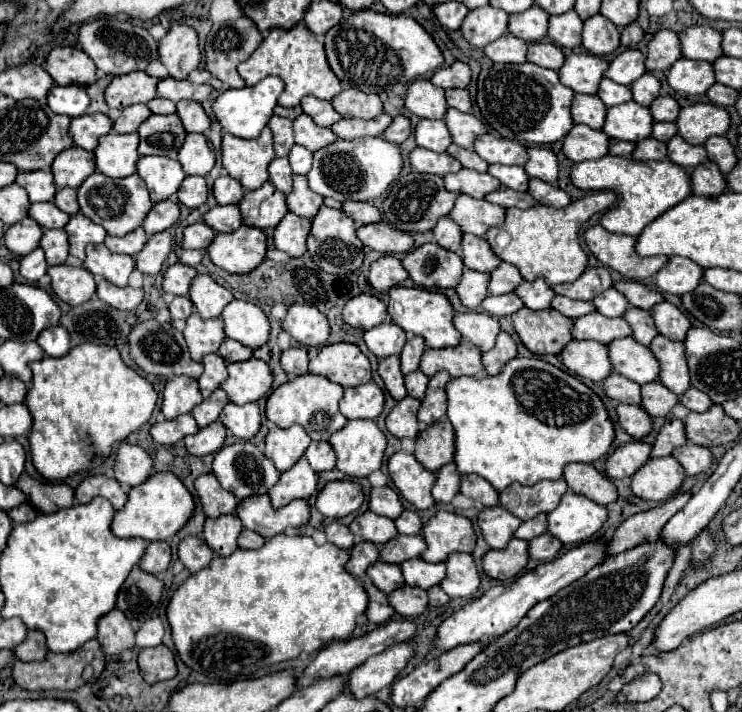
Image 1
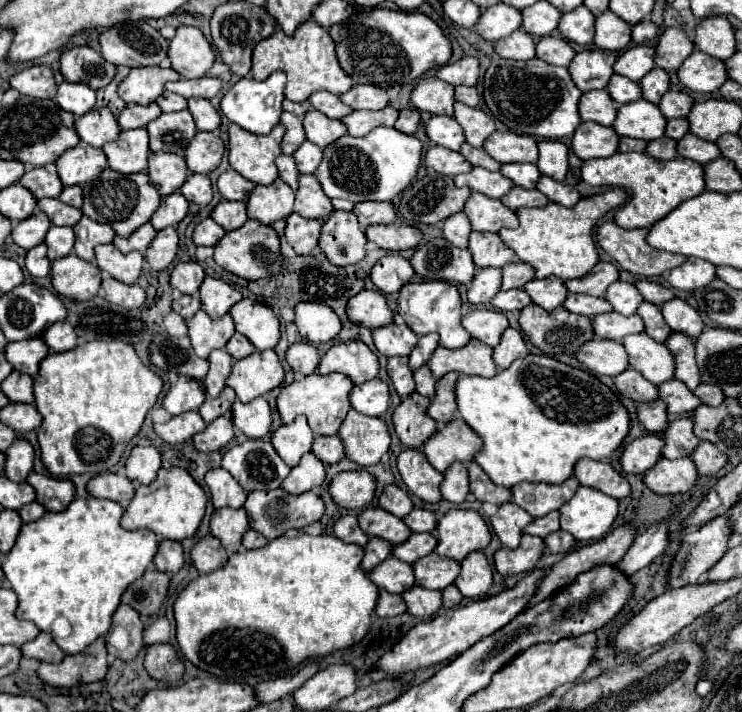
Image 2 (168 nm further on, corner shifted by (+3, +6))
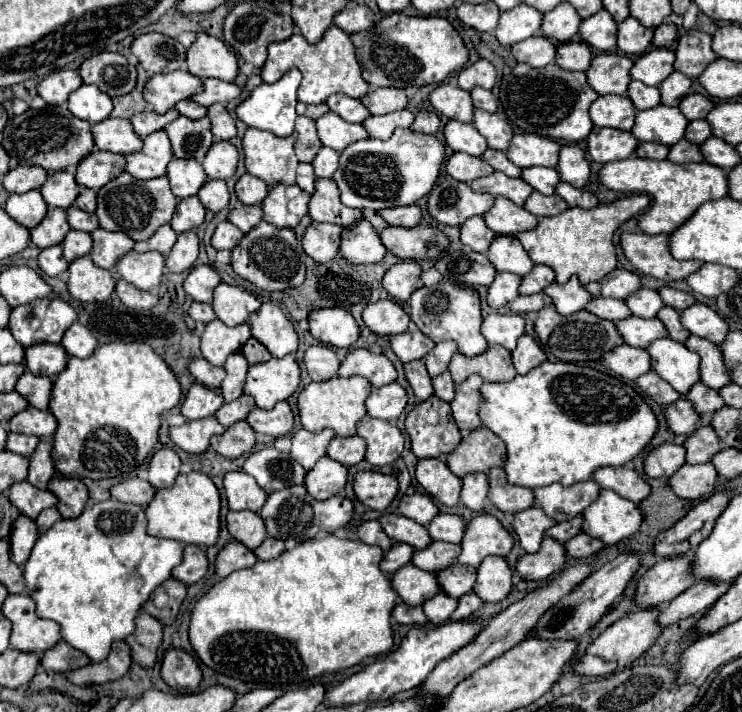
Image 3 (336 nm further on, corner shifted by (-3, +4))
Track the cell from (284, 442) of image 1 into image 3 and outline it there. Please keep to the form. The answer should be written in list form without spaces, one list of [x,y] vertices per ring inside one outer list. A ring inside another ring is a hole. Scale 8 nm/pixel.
[[[298,430],[294,436],[292,436],[292,450],[290,454],[306,468],[310,470],[324,454],[326,454],[326,448],[330,444],[330,440],[334,438],[336,434],[332,430],[322,430],[318,434],[312,434],[308,430]]]

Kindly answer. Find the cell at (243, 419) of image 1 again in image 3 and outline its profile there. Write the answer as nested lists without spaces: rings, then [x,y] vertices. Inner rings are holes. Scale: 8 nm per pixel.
[[[280,402],[272,410],[254,408],[248,414],[248,424],[256,432],[264,432],[264,434],[270,434],[270,436],[278,438],[278,436],[286,436],[286,434],[292,432],[292,428],[294,428],[294,414],[292,414],[288,402]]]

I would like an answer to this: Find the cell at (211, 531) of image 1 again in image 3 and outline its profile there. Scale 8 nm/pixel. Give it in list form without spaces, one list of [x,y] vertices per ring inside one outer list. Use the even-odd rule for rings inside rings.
[[[252,510],[228,512],[226,522],[228,522],[230,534],[252,550],[256,550],[266,538],[266,526],[258,512],[252,512]]]

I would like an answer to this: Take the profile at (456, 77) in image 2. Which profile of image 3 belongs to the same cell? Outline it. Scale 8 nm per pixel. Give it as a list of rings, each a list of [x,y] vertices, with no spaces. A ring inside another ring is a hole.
[[[480,58],[476,64],[472,66],[466,66],[460,74],[458,74],[458,86],[468,86],[466,90],[472,90],[472,86],[482,86],[482,88],[494,88],[498,80],[498,74],[496,74],[496,68],[492,62]]]

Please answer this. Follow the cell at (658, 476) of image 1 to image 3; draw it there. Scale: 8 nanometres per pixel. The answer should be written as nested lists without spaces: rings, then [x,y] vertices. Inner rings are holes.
[[[684,464],[684,468],[680,468],[680,472],[670,478],[670,486],[684,500],[712,496],[718,486],[718,472],[712,464]]]

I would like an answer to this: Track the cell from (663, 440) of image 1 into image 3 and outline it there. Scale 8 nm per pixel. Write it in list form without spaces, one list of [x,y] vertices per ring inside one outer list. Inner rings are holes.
[[[712,426],[698,428],[688,440],[684,442],[684,448],[688,452],[688,464],[704,464],[710,462],[716,452],[720,452],[720,440]]]

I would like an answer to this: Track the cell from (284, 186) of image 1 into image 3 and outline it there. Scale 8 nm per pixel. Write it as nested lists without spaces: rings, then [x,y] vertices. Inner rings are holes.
[[[298,164],[298,186],[312,194],[314,192],[314,180],[316,180],[316,174],[314,174],[314,166],[312,164]]]

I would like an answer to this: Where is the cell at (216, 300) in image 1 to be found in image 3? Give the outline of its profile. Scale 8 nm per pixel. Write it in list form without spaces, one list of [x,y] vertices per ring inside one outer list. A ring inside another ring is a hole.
[[[222,282],[214,292],[212,306],[216,310],[216,316],[226,326],[238,326],[248,322],[248,318],[262,306],[262,302],[256,300],[250,292]]]

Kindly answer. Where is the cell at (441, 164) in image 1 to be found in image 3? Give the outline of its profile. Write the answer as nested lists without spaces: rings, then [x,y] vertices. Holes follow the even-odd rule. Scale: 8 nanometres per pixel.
[[[452,154],[450,160],[446,162],[446,172],[460,180],[460,182],[472,182],[476,178],[482,178],[482,176],[488,176],[494,172],[494,168],[490,164],[486,164],[482,158],[476,158],[476,156],[470,156],[470,154]]]

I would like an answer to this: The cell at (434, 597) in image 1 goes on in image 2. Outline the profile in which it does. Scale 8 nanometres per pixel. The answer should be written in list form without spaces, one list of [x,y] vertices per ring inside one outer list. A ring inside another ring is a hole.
[[[450,584],[450,586],[446,586],[442,590],[442,604],[444,604],[444,608],[454,608],[460,602],[462,602],[462,594],[458,592],[458,588],[454,584]]]

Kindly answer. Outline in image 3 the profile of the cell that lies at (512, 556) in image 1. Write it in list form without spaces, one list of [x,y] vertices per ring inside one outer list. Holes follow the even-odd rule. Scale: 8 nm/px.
[[[544,538],[540,552],[524,554],[518,560],[516,570],[524,580],[548,580],[556,576],[566,564],[566,548],[562,542]]]

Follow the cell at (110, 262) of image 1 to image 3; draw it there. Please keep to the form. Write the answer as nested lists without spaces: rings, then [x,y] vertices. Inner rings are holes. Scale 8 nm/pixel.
[[[130,252],[128,256],[120,258],[114,270],[120,274],[120,278],[128,280],[136,288],[154,292],[162,284],[166,264],[160,252]]]

